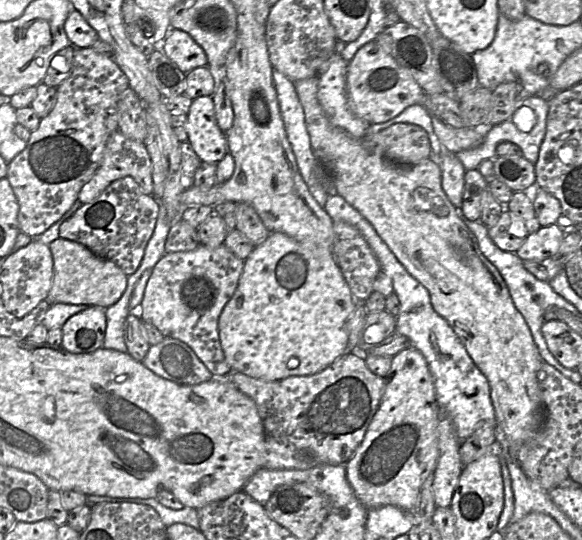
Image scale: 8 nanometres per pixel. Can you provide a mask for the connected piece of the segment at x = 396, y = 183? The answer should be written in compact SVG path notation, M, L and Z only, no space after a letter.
M317 74L308 79L294 82L296 93L304 110L305 124L310 136L315 158L330 176L334 185L335 194L341 196L370 223L379 237L386 243L407 272L428 290L434 310L451 326L475 365L487 378L490 387L490 397L495 411L496 425L500 426L504 431L510 445L510 456L515 459L518 448L536 433L536 431L540 428L542 421L538 372L541 369L542 363L545 361L543 361L539 353L524 317L514 306L508 287L498 269L481 252L475 235L462 220L460 210L453 206L445 195L441 186L441 171L439 166L430 158L412 166L402 166L386 160L382 155L375 155L373 152L368 152L361 145L361 138L355 138L347 132L334 127L330 123L317 98L319 78L320 74Z

